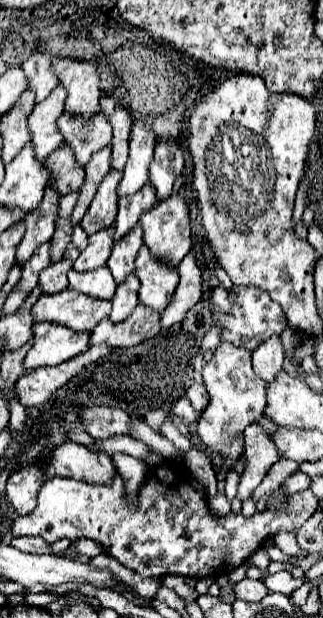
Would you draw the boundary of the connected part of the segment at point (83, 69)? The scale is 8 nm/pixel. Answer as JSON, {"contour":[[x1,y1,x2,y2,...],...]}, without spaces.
{"contour":[[53,58,51,68,55,68,55,74,59,76,59,84,67,88,63,114,93,116,99,112,101,88,99,88,99,72,93,62]]}

